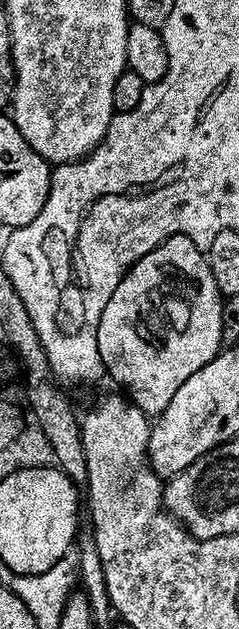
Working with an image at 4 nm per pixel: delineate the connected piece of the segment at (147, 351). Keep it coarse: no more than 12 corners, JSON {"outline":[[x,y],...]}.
{"outline":[[166,238],[118,282],[98,354],[149,418],[222,348],[208,257]]}

